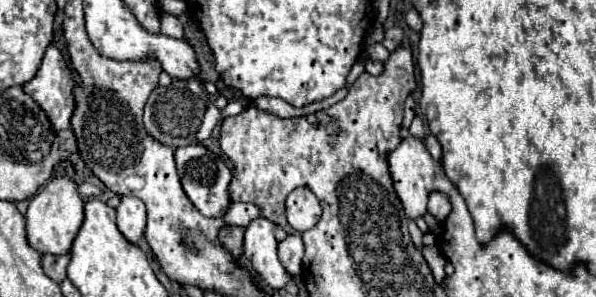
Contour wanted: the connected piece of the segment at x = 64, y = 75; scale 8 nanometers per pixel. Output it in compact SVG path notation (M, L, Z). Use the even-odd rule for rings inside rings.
M50 45L36 77L24 85L24 93L44 109L54 129L68 129L70 115L74 111L74 85L72 71L68 69L62 53L56 45Z

